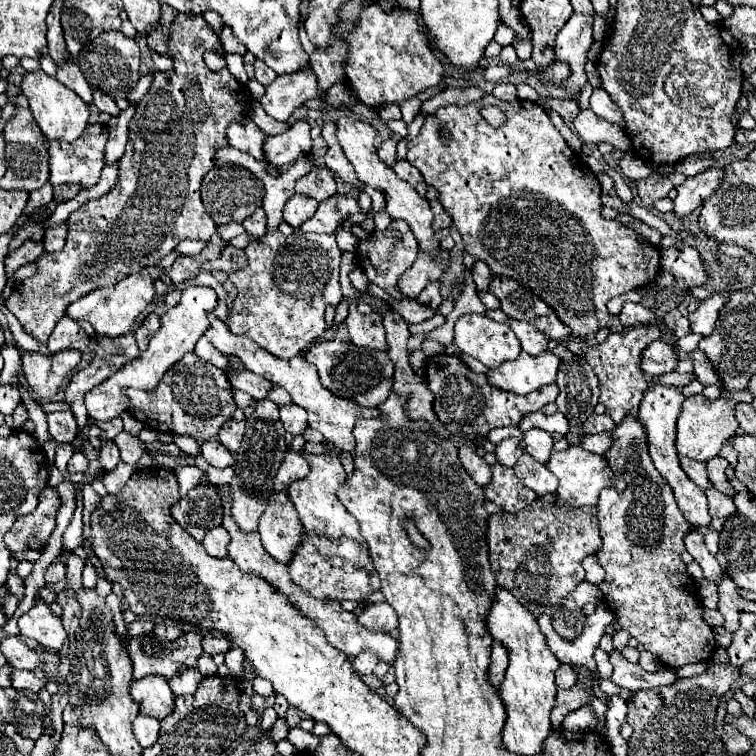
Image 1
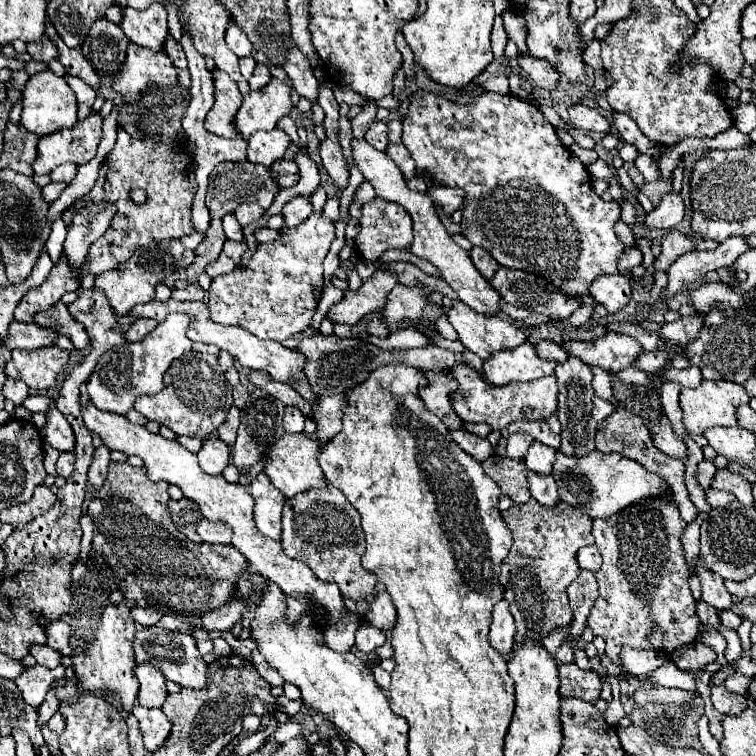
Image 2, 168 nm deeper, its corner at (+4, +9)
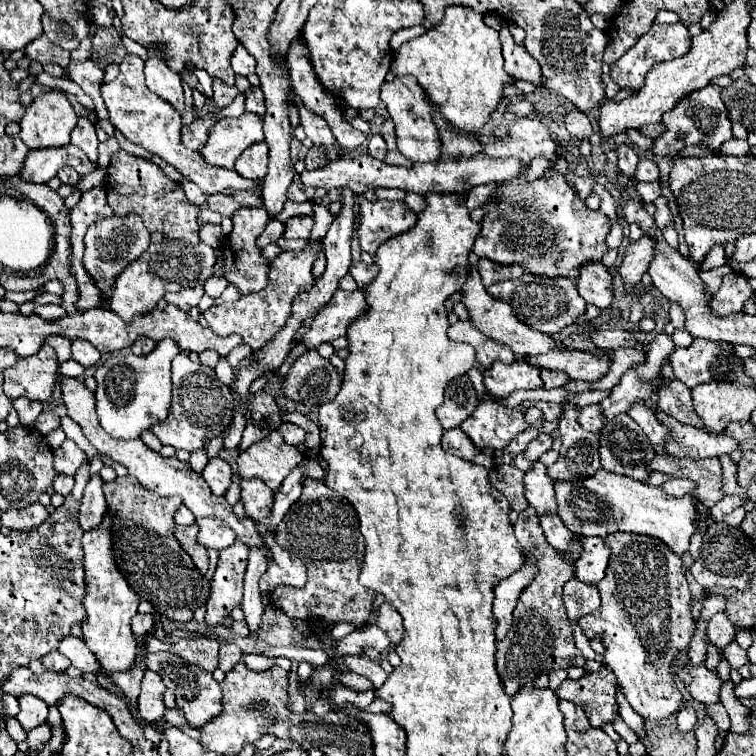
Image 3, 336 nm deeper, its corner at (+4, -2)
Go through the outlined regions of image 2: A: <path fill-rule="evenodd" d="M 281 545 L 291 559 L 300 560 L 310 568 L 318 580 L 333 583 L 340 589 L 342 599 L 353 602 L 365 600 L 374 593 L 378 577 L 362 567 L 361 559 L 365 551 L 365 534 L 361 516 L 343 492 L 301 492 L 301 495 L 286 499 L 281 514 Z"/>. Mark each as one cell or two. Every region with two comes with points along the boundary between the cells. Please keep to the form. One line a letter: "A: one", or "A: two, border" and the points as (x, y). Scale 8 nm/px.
A: one

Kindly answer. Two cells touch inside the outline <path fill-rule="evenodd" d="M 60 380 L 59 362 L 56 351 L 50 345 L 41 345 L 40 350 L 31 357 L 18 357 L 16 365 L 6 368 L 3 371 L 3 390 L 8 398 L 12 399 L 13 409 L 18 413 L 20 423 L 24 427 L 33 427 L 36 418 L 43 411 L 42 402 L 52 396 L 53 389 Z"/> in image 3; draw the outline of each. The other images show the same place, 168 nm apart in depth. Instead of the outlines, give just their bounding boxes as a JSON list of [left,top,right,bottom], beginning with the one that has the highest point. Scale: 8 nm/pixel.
[[3,345,60,402],[12,397,43,427]]

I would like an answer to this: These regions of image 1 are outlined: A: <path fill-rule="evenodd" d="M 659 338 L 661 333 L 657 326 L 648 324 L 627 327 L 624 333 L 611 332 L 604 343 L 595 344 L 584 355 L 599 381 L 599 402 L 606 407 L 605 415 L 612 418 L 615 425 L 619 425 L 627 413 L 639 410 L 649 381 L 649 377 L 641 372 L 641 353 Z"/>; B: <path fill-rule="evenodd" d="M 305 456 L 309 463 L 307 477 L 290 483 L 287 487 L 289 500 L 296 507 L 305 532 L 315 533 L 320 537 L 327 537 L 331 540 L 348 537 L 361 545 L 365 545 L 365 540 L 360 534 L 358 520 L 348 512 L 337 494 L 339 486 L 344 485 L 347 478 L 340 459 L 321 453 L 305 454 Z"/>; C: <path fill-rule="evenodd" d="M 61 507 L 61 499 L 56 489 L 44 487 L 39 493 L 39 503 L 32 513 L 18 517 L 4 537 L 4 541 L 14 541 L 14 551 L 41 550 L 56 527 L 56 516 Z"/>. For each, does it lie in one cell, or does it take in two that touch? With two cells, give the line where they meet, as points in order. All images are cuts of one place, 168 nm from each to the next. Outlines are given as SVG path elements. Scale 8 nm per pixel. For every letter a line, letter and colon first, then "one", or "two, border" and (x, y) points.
A: one
B: one
C: one

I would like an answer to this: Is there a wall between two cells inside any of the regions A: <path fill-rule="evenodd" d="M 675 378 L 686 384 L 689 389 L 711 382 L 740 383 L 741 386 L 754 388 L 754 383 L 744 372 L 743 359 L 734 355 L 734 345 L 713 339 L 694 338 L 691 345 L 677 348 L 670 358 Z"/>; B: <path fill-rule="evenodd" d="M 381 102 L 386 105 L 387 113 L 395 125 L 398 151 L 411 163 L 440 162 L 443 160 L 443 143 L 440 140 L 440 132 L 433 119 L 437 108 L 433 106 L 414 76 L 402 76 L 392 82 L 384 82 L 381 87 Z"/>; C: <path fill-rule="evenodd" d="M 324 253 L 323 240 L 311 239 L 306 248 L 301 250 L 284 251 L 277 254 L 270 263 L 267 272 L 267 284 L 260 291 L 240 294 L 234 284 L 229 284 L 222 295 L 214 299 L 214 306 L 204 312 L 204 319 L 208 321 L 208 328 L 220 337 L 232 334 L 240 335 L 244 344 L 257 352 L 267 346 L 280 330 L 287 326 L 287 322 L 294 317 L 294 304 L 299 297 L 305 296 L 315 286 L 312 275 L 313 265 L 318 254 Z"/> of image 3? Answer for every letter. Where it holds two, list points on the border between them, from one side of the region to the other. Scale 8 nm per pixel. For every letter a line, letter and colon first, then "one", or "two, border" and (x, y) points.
A: one
B: one
C: two, border (241, 294), (233, 302), (223, 301), (214, 305)

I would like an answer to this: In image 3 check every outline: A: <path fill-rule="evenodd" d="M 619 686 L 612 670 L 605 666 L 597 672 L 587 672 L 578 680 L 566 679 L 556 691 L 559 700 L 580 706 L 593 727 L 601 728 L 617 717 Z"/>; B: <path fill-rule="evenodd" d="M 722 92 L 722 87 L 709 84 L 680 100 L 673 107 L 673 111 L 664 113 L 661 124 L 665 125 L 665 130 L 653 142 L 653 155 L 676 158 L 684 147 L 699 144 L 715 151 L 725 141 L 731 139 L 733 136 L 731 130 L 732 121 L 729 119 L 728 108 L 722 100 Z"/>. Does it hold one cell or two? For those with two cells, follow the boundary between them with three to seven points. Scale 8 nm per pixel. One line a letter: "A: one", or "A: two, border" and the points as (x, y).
A: one
B: one

